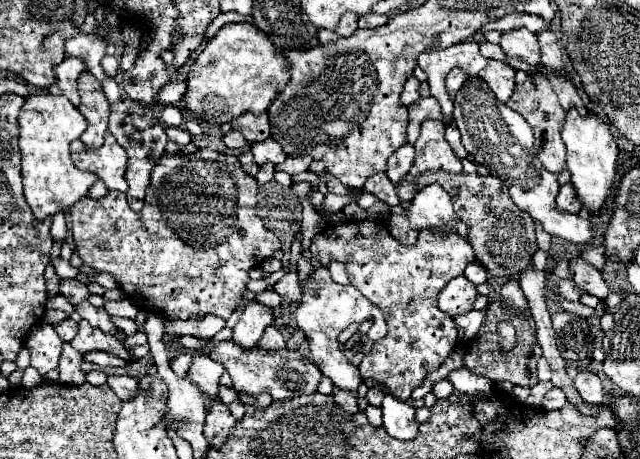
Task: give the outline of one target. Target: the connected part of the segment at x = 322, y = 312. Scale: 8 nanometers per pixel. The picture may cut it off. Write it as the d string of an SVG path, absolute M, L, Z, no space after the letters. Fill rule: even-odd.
M317 268L313 272L311 282L301 286L303 290L303 300L297 304L295 310L295 318L299 328L305 332L307 342L309 342L309 352L311 352L311 360L319 366L319 370L331 378L331 382L337 388L343 390L351 390L355 392L361 384L361 376L359 376L359 366L353 366L347 358L345 352L337 340L337 336L349 328L351 324L363 324L365 320L369 322L369 338L371 340L381 340L387 334L387 324L385 318L381 314L381 310L377 306L373 306L373 302L369 302L357 288L353 286L341 286L337 282L333 282L331 274L327 268ZM367 312L367 316L363 314ZM375 312L375 316L373 316Z

